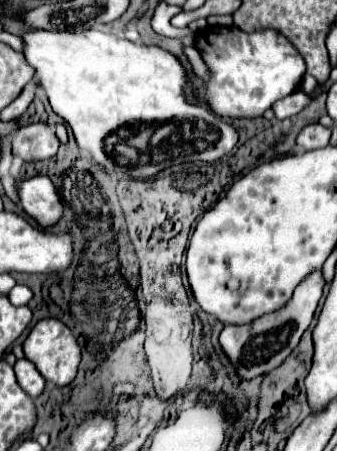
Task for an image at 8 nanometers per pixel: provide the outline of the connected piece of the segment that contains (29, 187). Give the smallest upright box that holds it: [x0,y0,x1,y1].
[19,176,63,230]

